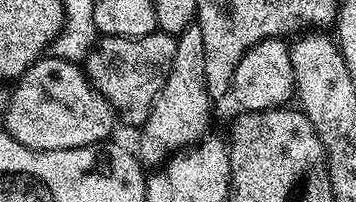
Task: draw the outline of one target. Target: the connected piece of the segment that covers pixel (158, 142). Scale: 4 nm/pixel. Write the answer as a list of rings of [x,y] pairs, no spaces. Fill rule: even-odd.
[[[192,24],[189,28],[185,28],[185,32],[181,32],[175,39],[173,64],[171,65],[169,76],[165,80],[161,92],[155,98],[149,116],[141,123],[143,135],[139,138],[138,157],[148,167],[159,168],[172,155],[176,155],[180,151],[185,151],[195,146],[196,143],[202,142],[204,138],[208,137],[211,130],[209,129],[211,126],[211,105],[213,105],[213,99],[205,84],[205,36],[201,34],[201,28],[198,24]]]

